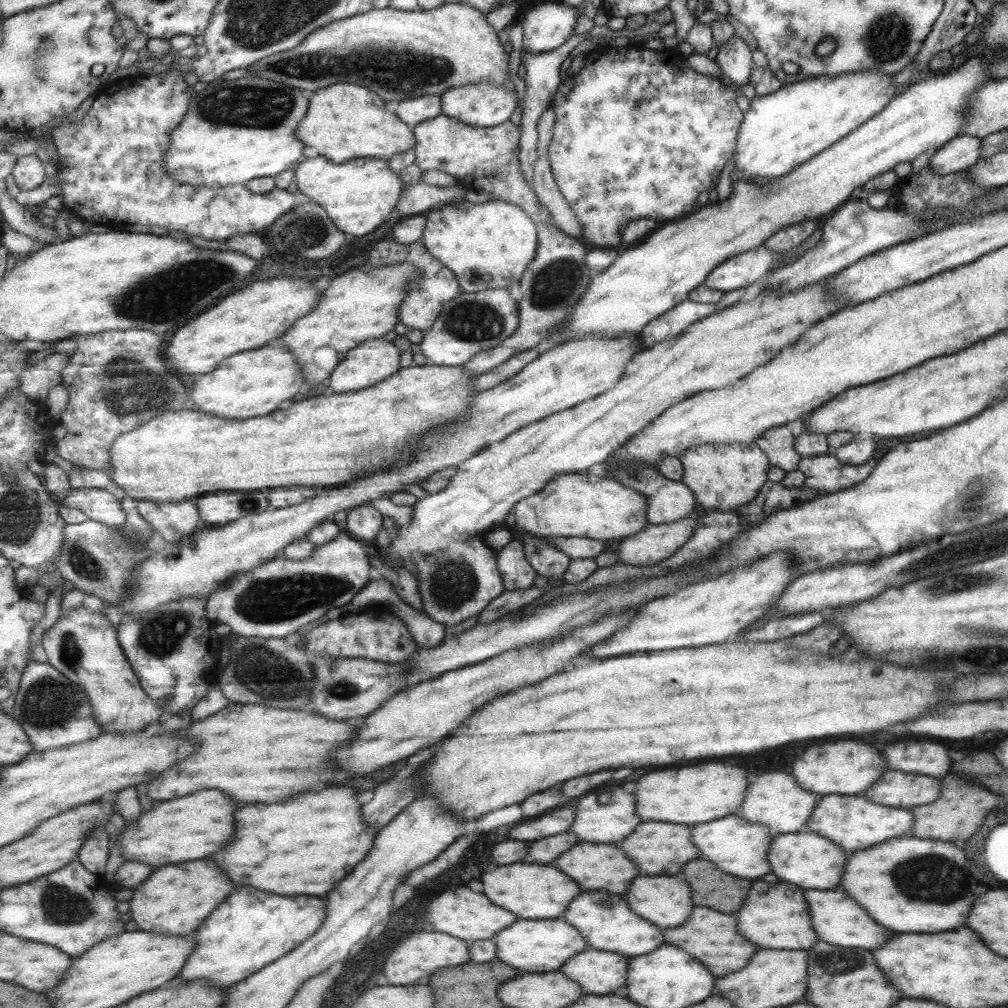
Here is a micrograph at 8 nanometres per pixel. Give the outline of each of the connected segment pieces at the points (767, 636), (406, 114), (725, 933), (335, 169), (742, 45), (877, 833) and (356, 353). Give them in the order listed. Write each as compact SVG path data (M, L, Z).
M790 613L788 616L778 617L778 620L772 618L766 622L760 630L744 634L746 641L775 641L796 636L810 628L814 628L823 623L820 613Z
M422 95L420 98L401 101L397 113L408 124L417 127L422 122L444 114L442 95Z
M696 906L690 914L690 920L686 920L684 926L664 930L664 940L668 940L670 944L676 944L678 948L684 948L688 954L698 958L708 970L712 970L714 976L726 976L730 972L742 970L752 958L752 954L758 950L756 944L750 944L738 934L734 916L716 912L706 906Z
M328 156L305 158L297 169L299 190L309 200L320 203L328 209L332 218L350 236L366 236L384 226L390 216L397 212L402 200L406 182L400 173L392 169L391 161L384 159L354 159L336 164Z
M734 36L719 48L718 56L714 59L722 73L734 83L734 85L750 85L750 78L755 68L752 61L752 50L748 44Z
M822 796L808 819L808 828L824 838L830 838L842 850L856 852L894 836L910 836L912 812L904 808L886 808L872 804L862 796Z
M370 339L362 343L358 348L348 353L348 358L342 361L342 364L332 375L334 378L334 392L348 393L362 391L364 388L374 386L378 383L390 379L392 375L400 372L404 368L402 362L402 349L394 342L384 339Z

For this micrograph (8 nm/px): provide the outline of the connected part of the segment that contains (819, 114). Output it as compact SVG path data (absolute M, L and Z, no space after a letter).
M875 71L823 75L809 77L802 83L783 85L772 94L756 94L740 123L733 170L743 172L747 178L764 176L769 180L792 172L796 166L826 151L882 112L902 89L894 87L893 77Z

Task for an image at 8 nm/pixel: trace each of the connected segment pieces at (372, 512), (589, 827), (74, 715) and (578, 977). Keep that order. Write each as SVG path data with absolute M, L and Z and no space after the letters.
M371 504L354 508L349 512L348 524L345 530L348 530L354 537L365 542L376 541L378 534L384 528L386 516Z
M602 786L602 790L590 791L581 797L578 809L576 809L576 812L579 813L578 819L576 819L576 824L571 831L578 834L583 842L618 844L626 836L630 836L632 830L642 822L634 814L634 806L636 806L634 794L628 794L620 788L621 786L618 786L618 790L616 790L616 786Z
M34 660L25 672L12 715L25 725L36 751L74 746L98 738L104 732L87 692L44 660Z
M588 948L588 952L570 960L564 966L564 972L584 986L585 994L616 995L616 992L626 991L628 986L628 958L614 952Z

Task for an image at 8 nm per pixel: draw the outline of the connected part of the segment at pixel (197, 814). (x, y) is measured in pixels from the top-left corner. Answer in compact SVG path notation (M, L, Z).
M208 789L204 792L196 792L192 796L184 796L180 800L164 802L156 809L146 811L136 823L127 824L126 830L120 835L120 848L125 858L146 862L154 866L155 870L170 864L180 864L192 860L202 860L208 858L216 852L220 852L236 834L236 804L232 796L228 796L222 789Z

